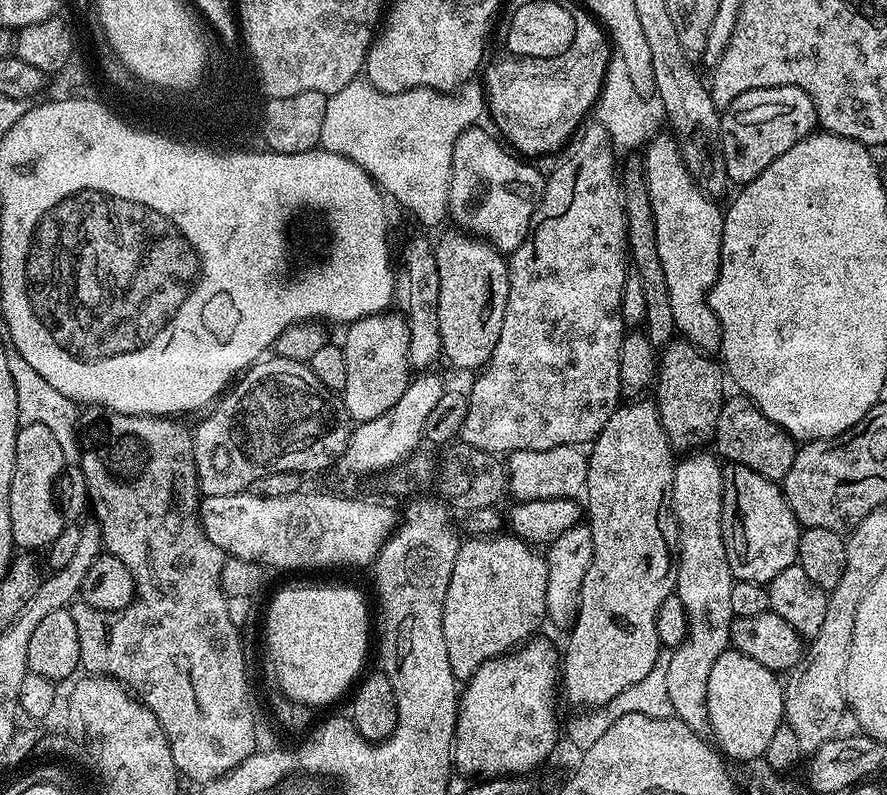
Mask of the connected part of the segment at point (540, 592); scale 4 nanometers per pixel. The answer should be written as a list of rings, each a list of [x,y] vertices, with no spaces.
[[[492,534],[488,540],[467,540],[461,543],[458,558],[454,562],[454,574],[450,574],[450,586],[444,599],[442,614],[442,634],[446,638],[446,654],[450,658],[450,670],[457,681],[467,682],[488,660],[503,656],[505,652],[523,645],[529,638],[535,637],[540,623],[545,623],[546,578],[548,561],[540,556],[533,545],[519,540],[511,534]]]

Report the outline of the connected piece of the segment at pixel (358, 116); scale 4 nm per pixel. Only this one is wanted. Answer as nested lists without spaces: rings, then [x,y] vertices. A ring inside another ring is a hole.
[[[351,80],[342,86],[342,90],[328,97],[319,147],[325,152],[350,158],[350,162],[362,166],[362,170],[366,170],[366,174],[389,197],[392,195],[406,211],[412,212],[418,223],[436,228],[443,220],[449,219],[448,191],[454,142],[458,142],[458,134],[473,127],[479,121],[476,119],[486,112],[485,89],[479,83],[474,83],[465,82],[453,92],[432,87],[407,88],[405,92],[379,92],[367,82]]]

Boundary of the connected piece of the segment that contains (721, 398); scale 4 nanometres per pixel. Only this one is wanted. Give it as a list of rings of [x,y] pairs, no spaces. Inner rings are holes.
[[[673,338],[668,341],[667,344],[663,345],[662,351],[658,356],[658,367],[656,370],[656,378],[654,381],[654,393],[656,392],[656,396],[654,395],[654,403],[656,405],[656,409],[658,410],[658,414],[660,415],[660,421],[662,422],[662,430],[666,430],[666,434],[668,435],[668,440],[675,446],[677,449],[680,448],[688,448],[684,450],[700,450],[703,444],[711,445],[716,438],[716,427],[718,426],[718,414],[722,410],[722,406],[724,405],[726,399],[726,391],[724,392],[724,380],[726,384],[726,376],[722,371],[721,365],[719,363],[716,364],[711,355],[705,354],[700,351],[700,349],[695,348],[689,340],[685,340],[683,338]]]

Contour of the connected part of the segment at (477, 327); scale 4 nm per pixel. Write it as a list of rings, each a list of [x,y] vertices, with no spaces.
[[[451,230],[439,241],[435,241],[438,262],[438,334],[442,334],[443,359],[449,360],[456,368],[479,370],[487,364],[498,346],[498,334],[502,334],[502,318],[506,314],[506,302],[510,282],[508,281],[509,261],[492,247],[487,240],[469,236],[459,230]]]

